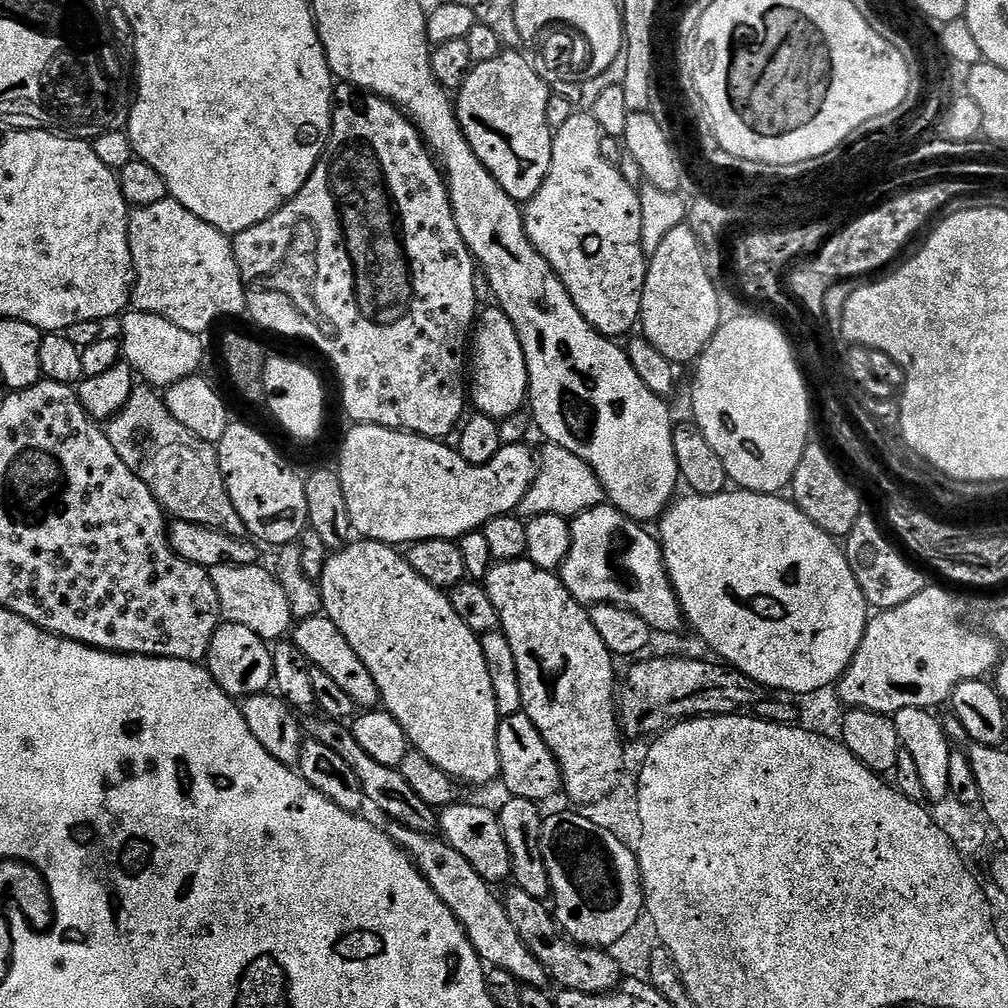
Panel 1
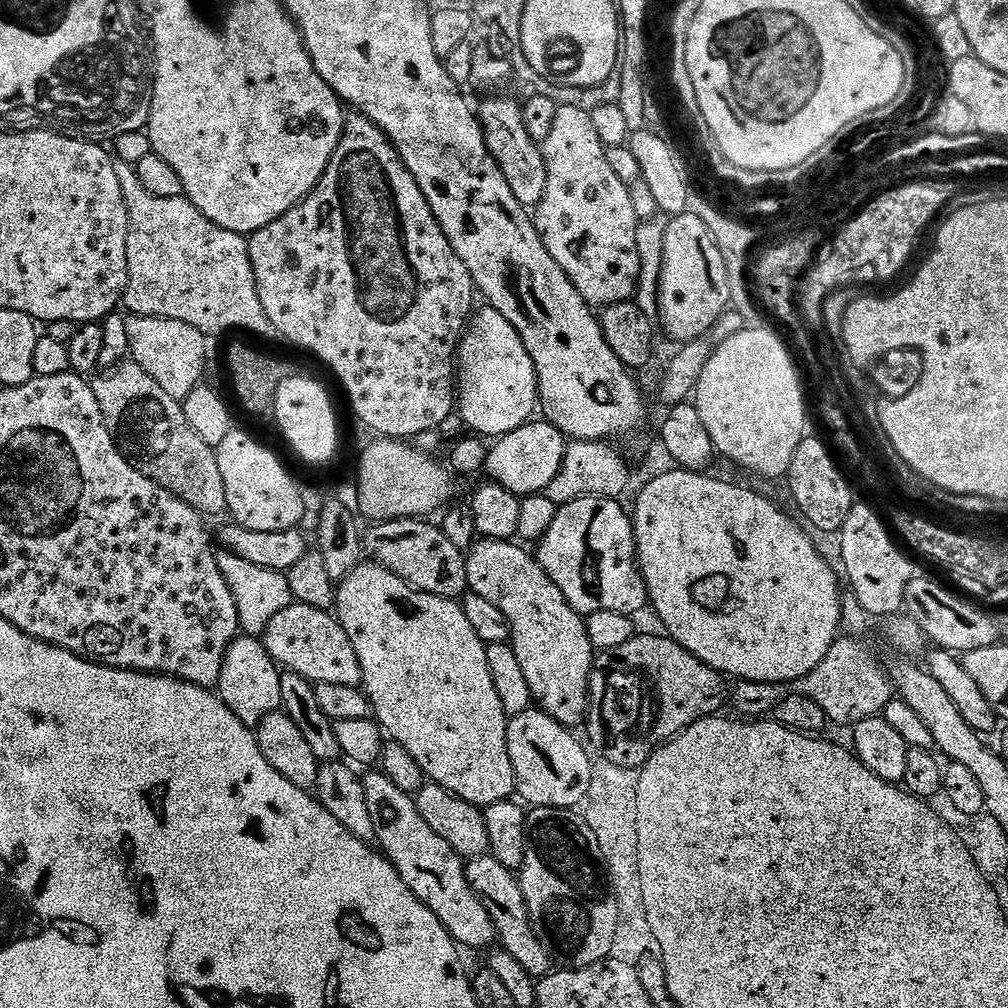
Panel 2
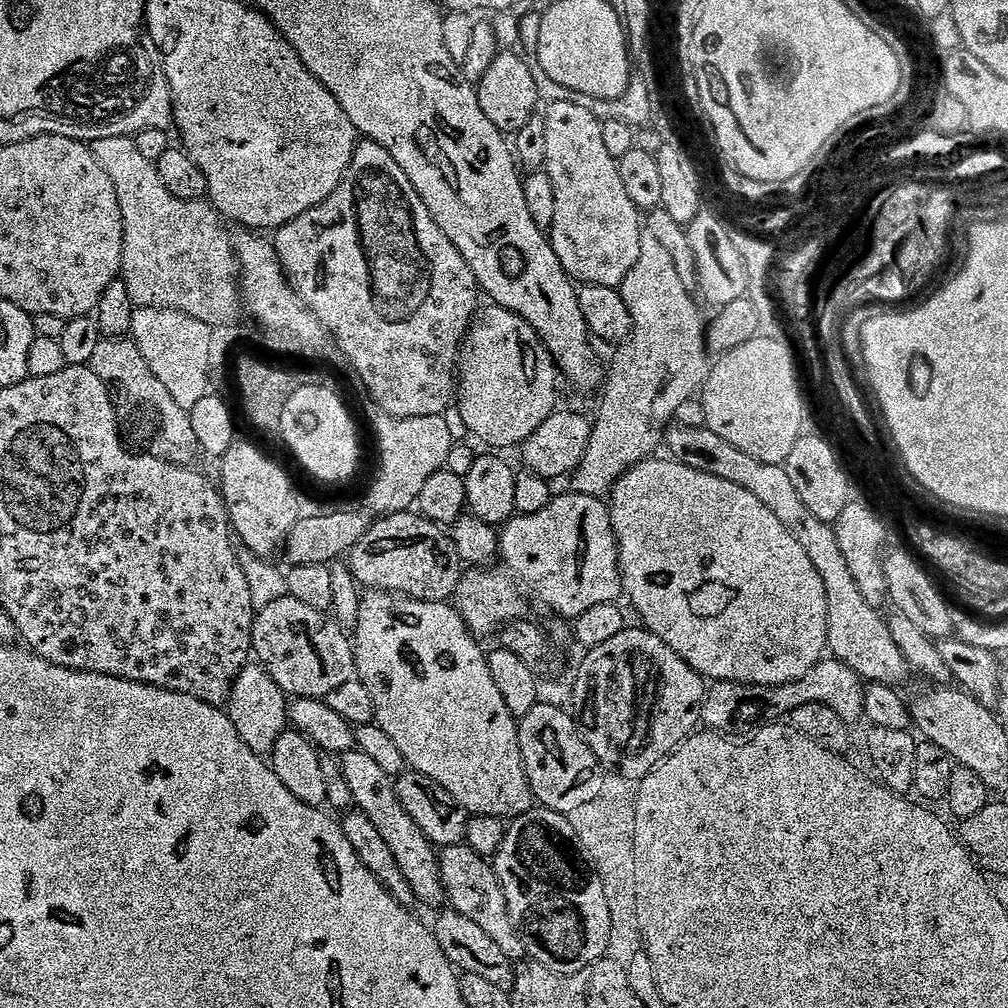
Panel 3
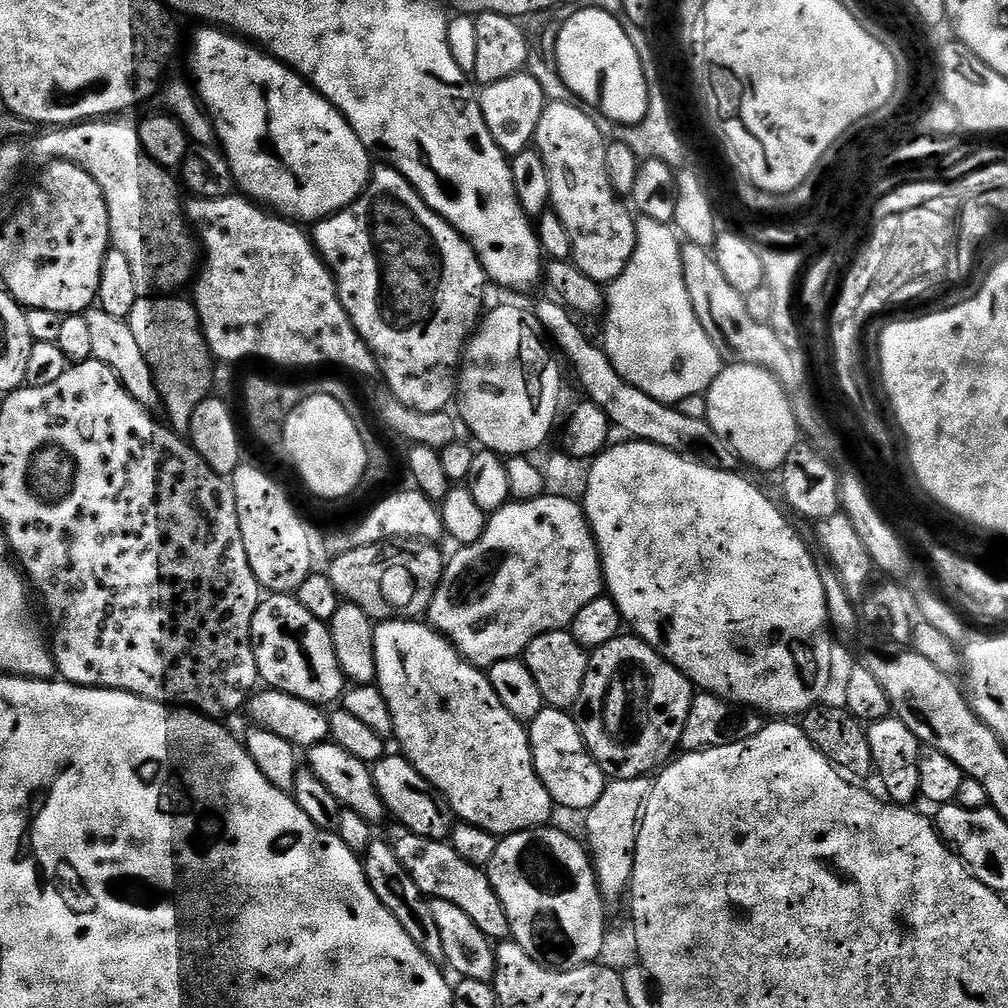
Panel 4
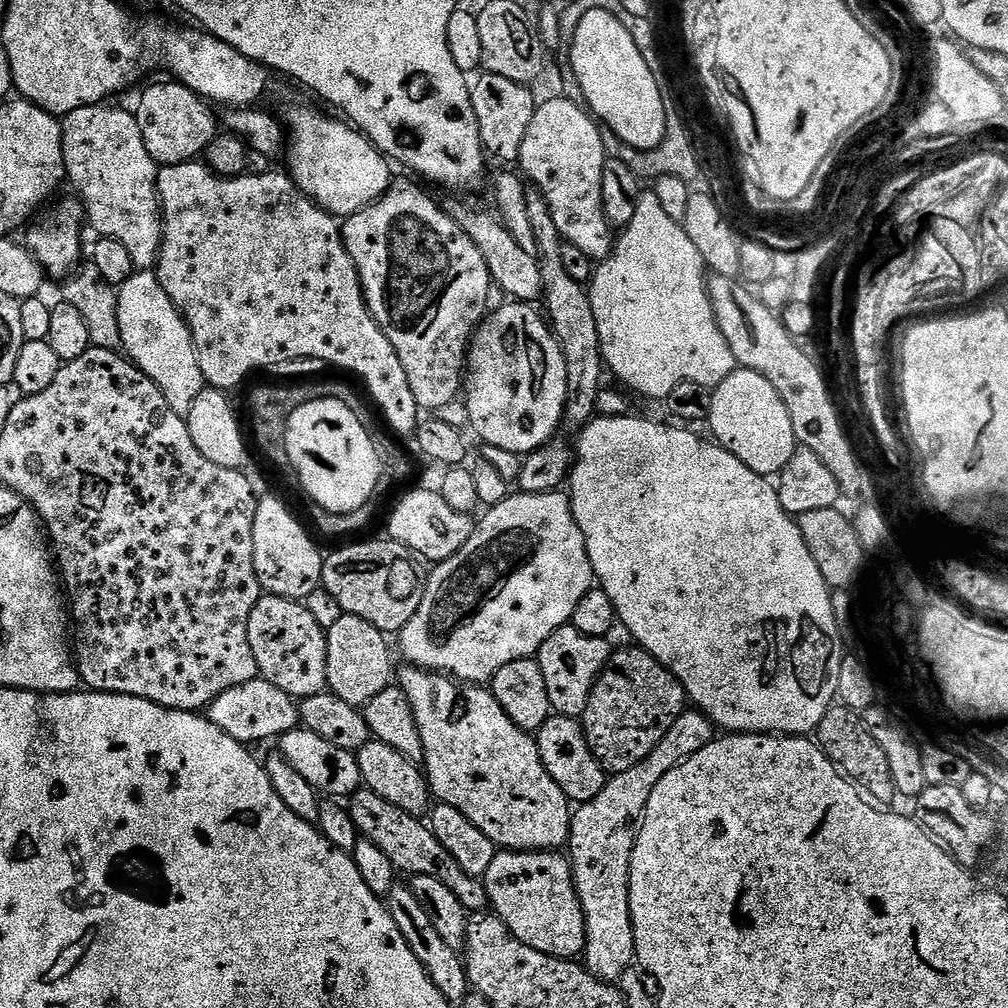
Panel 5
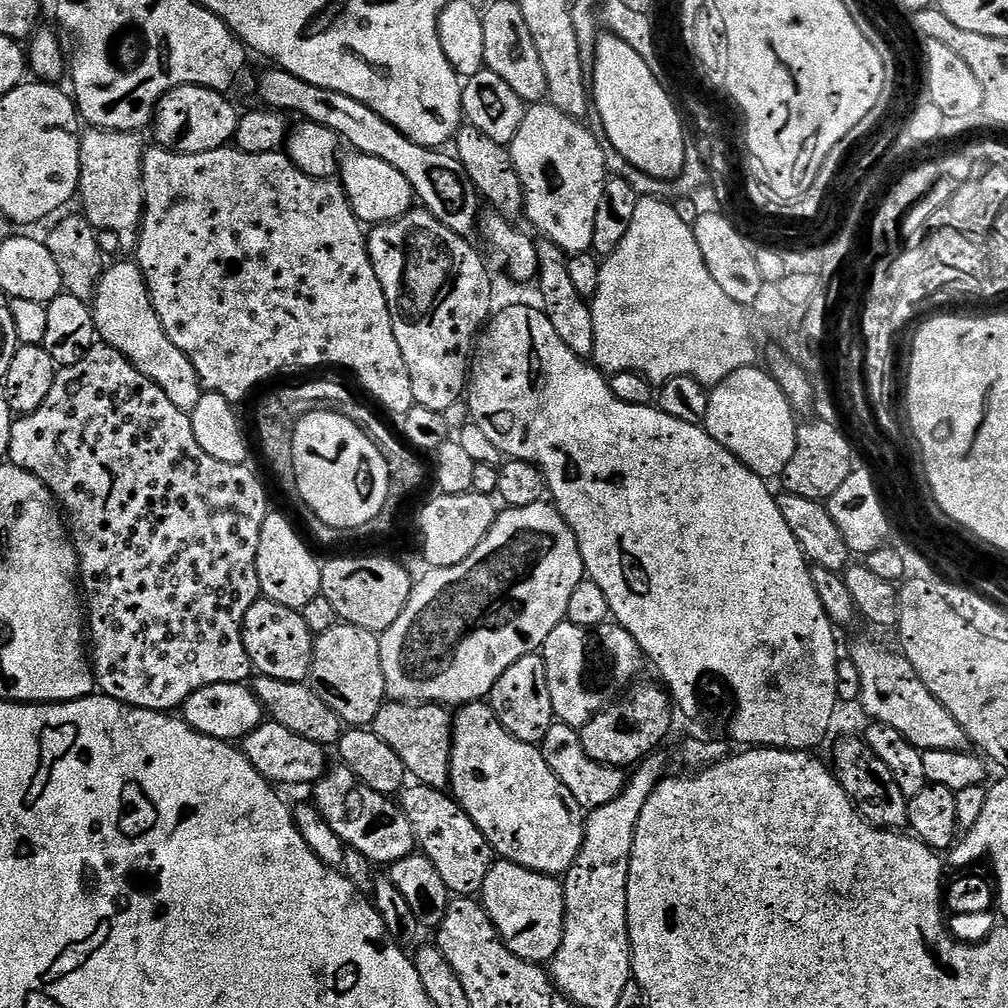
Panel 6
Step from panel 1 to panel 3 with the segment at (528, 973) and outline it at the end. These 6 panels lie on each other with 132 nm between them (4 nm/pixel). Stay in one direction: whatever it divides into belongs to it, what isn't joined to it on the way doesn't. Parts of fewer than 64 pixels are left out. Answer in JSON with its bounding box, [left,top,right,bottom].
[339,750,446,904]

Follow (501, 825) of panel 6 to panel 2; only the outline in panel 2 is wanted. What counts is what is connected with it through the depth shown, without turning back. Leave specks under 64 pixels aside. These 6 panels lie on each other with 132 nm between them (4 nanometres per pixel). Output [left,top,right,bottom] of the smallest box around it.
[334,562,516,810]

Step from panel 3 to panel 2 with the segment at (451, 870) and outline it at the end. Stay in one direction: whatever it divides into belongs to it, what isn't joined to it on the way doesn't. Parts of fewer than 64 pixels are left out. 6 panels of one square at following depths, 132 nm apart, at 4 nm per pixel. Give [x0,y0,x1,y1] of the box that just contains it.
[466,854,554,977]

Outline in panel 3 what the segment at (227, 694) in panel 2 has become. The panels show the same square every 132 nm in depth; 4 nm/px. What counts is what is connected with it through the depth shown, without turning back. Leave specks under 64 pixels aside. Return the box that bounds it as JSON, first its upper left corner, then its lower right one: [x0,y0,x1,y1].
[226,662,289,758]

